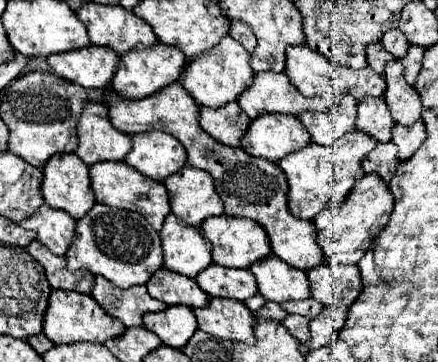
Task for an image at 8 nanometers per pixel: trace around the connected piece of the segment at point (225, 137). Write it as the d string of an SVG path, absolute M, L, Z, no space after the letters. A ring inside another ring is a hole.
M227 103L225 107L201 107L199 111L199 123L201 127L215 137L217 141L231 145L231 147L239 147L239 139L241 133L245 133L245 129L249 127L249 117L239 109L239 105Z

